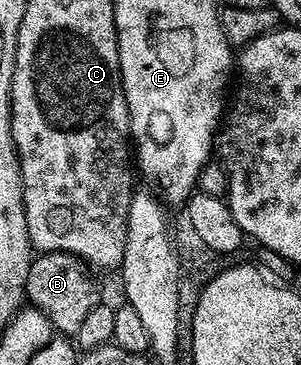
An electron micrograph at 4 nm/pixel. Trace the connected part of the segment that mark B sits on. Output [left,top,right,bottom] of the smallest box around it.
[25,253,99,338]

